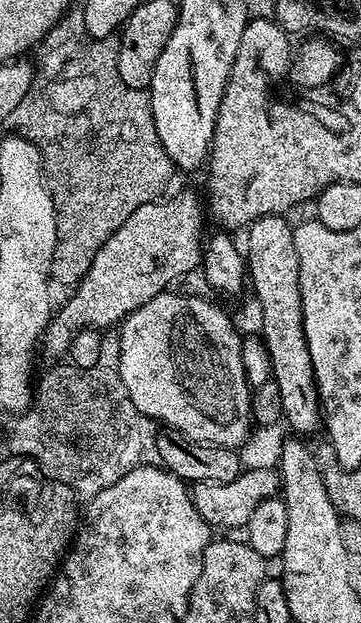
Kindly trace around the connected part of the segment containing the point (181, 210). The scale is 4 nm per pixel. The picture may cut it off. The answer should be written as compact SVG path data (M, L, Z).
M178 195L175 199L170 199L167 203L155 201L140 205L104 245L92 257L92 265L83 279L77 280L74 296L55 310L50 317L50 324L46 326L46 331L40 340L41 354L46 354L50 361L57 360L57 355L65 356L70 350L70 343L76 337L76 333L87 329L110 329L113 325L121 324L126 316L130 315L140 305L152 301L152 297L163 294L166 287L173 279L181 280L192 271L199 270L202 256L204 254L204 234L202 235L202 207L198 204L198 199L194 195Z

